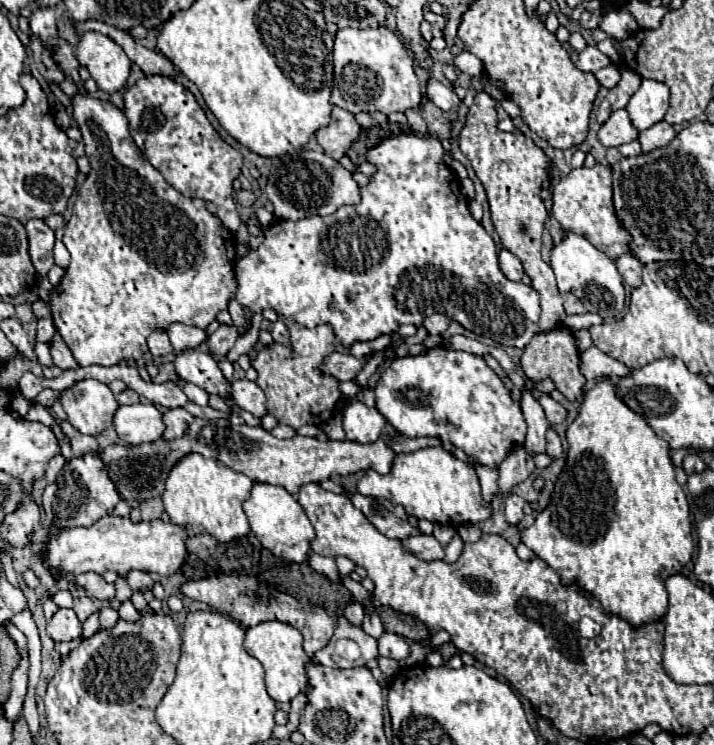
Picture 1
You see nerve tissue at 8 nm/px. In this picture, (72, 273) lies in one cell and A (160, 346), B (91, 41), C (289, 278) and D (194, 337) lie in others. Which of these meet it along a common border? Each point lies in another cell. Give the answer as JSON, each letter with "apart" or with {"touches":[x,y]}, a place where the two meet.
{"A":{"touches":[149,335]},"B":{"touches":[76,57]},"C":{"touches":[234,278]},"D":{"touches":[186,324]}}

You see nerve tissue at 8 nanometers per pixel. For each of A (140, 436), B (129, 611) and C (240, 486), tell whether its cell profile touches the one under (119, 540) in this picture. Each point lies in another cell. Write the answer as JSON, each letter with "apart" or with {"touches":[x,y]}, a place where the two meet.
{"A":"apart","B":"apart","C":{"touches":[182,524]}}

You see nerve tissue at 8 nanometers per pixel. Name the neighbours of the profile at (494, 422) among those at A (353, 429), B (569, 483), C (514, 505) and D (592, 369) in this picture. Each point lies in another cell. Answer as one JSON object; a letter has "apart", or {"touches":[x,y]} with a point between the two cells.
{"A":{"touches":[383,416]},"B":"apart","C":"apart","D":"apart"}

